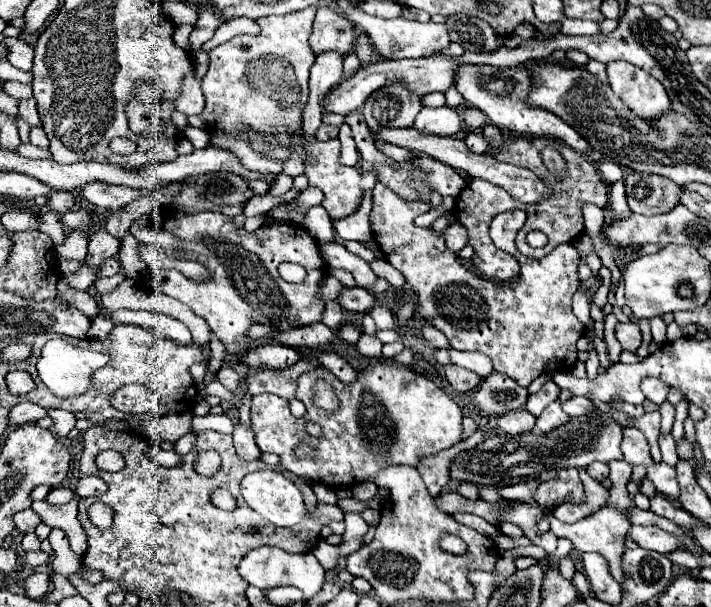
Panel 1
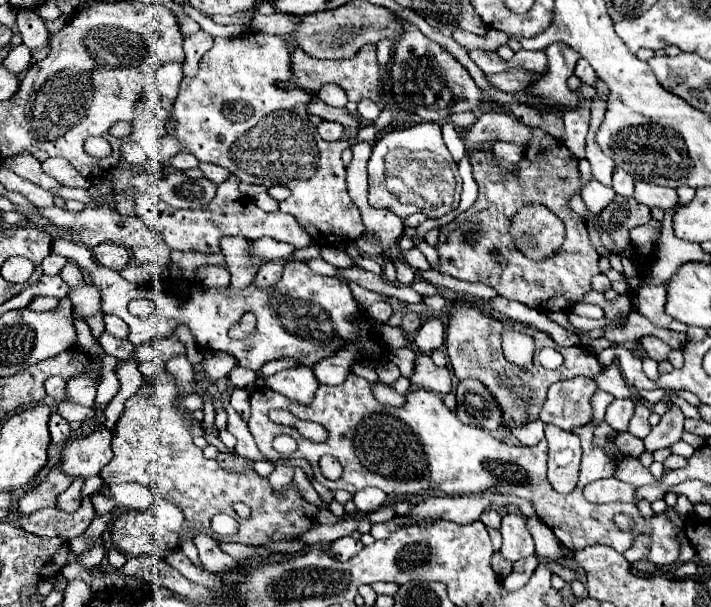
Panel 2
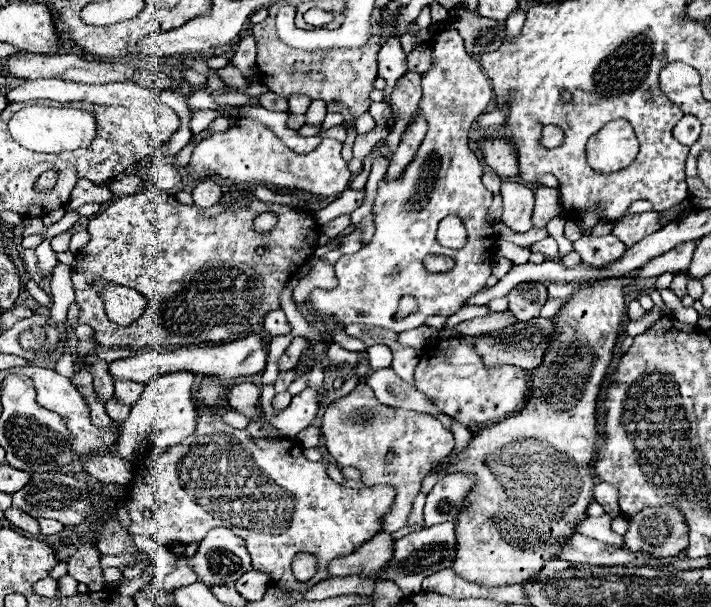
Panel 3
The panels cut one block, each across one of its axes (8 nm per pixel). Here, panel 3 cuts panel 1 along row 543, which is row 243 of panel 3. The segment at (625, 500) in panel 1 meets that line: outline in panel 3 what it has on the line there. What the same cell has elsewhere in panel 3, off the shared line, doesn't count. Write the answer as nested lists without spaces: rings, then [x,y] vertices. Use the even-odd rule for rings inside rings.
[[[582,236],[572,242],[574,250],[582,256],[582,262],[592,266],[604,266],[610,264],[610,260],[618,260],[626,248],[616,236]]]

